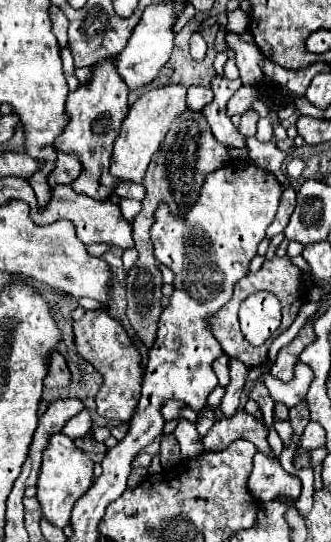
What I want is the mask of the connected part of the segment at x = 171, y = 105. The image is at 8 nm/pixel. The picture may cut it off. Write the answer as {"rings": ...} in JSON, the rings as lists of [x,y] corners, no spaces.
{"rings":[[[166,83],[158,89],[150,89],[150,91],[142,93],[138,97],[138,101],[134,101],[134,105],[130,105],[128,115],[122,121],[122,131],[114,143],[110,173],[118,179],[140,183],[148,169],[152,155],[158,151],[160,143],[164,141],[164,137],[170,129],[170,123],[174,121],[174,117],[182,115],[184,111],[186,111],[186,87],[180,83]]]}

